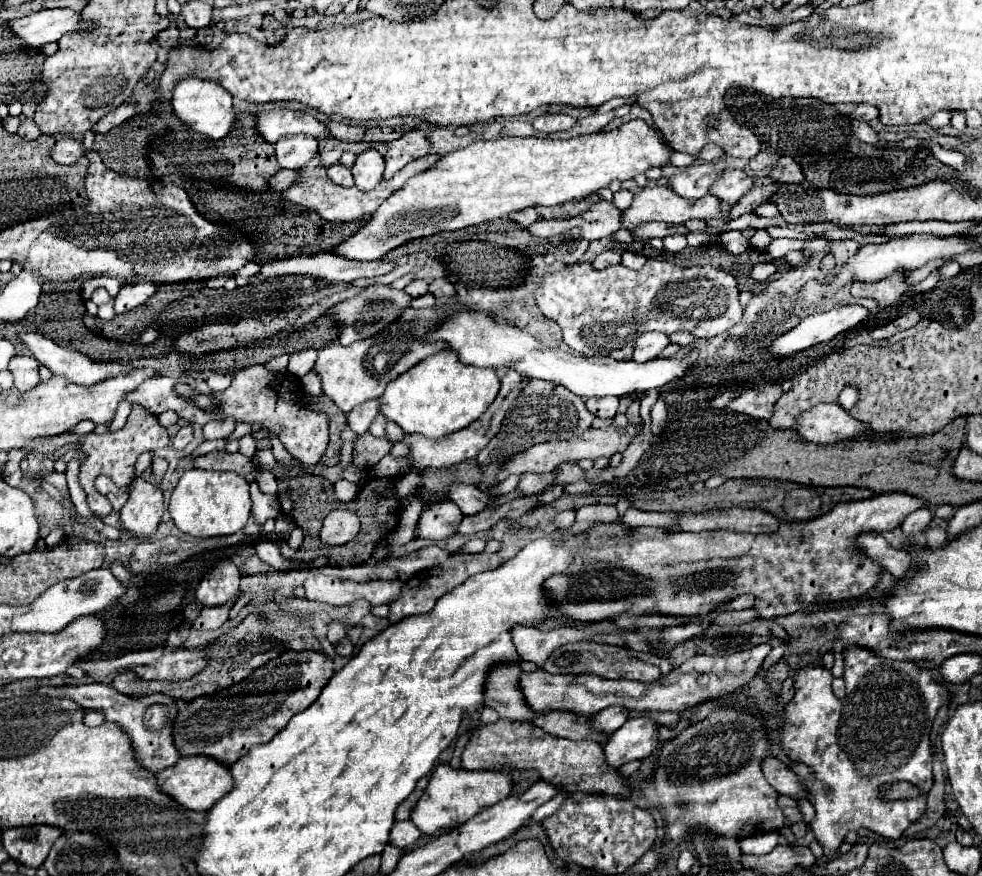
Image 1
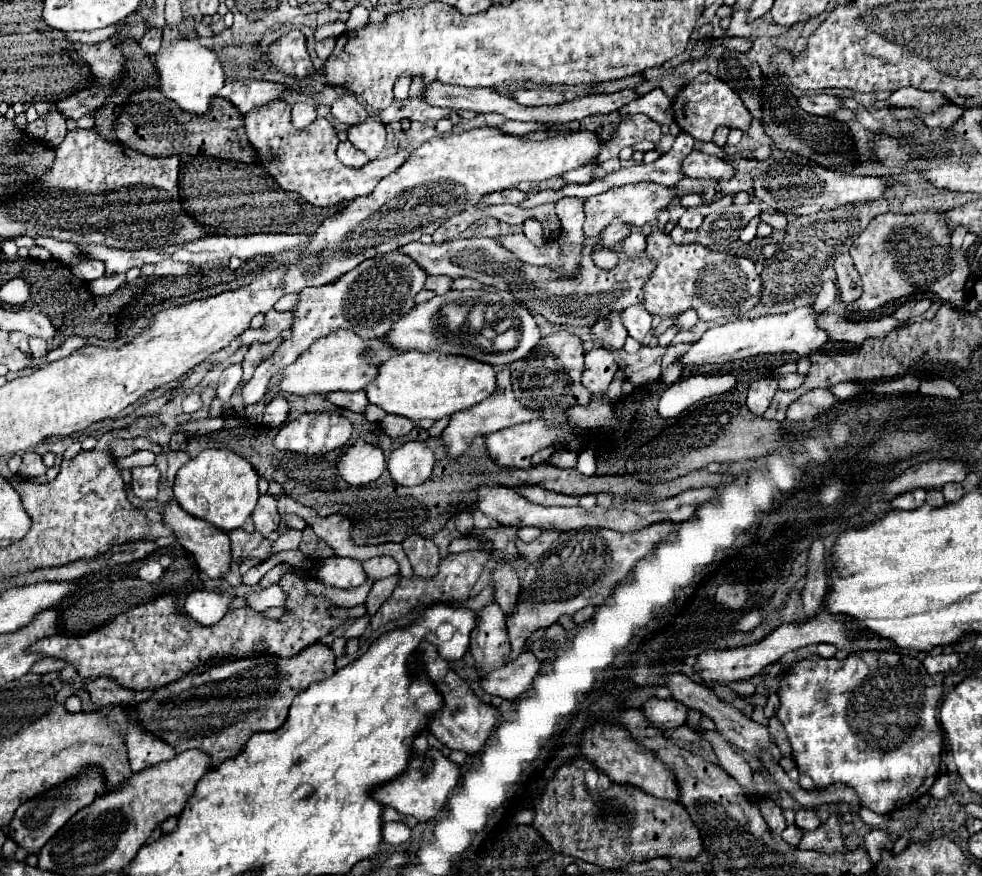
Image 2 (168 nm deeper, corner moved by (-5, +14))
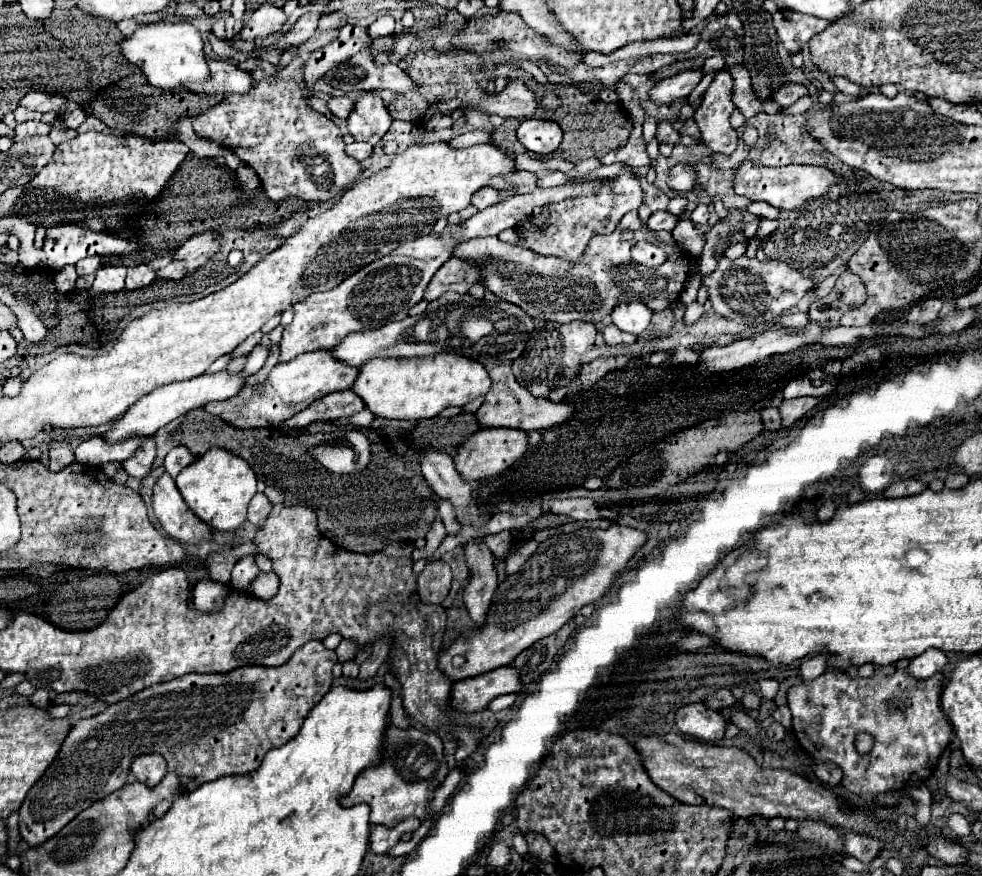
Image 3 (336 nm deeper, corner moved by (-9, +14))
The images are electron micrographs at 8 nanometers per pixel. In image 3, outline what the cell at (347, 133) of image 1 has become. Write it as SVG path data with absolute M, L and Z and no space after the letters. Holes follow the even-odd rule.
M338 96L338 98L332 98L332 100L328 102L328 110L330 110L334 116L346 120L346 118L350 116L350 112L354 110L354 102L352 102L350 98L346 98L346 96Z

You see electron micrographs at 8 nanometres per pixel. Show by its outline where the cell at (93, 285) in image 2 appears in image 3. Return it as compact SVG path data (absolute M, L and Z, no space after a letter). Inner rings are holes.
M130 266L128 276L126 276L126 290L136 290L142 286L148 286L156 278L156 272L150 270L148 266Z

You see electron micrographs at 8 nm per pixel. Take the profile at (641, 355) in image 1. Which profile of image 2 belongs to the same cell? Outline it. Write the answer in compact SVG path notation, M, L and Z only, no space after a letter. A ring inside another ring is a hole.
M634 304L622 312L622 324L634 340L642 342L652 332L652 314L642 304Z

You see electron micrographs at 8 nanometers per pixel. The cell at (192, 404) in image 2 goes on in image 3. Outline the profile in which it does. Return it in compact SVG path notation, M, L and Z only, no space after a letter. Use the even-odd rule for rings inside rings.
M314 350L306 352L290 362L276 364L272 372L268 374L264 386L254 386L248 388L244 386L238 396L226 402L210 402L204 408L210 414L222 416L226 422L236 424L238 428L266 428L266 426L278 426L282 420L290 418L292 414L304 410L308 404L314 400L340 392L340 390L350 390L354 386L354 380L358 378L358 368L346 366L340 360L330 360L326 356L326 350Z

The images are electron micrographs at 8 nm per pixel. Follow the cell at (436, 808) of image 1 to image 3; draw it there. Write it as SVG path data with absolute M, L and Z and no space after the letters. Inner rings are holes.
M390 724L386 730L384 752L384 764L366 768L362 776L356 778L352 790L346 796L342 796L342 804L370 804L372 824L396 826L400 820L408 816L416 816L420 822L424 822L428 816L428 802L434 798L436 788L444 782L448 774L448 764L444 760L442 742L438 734L420 728L400 730L394 724Z

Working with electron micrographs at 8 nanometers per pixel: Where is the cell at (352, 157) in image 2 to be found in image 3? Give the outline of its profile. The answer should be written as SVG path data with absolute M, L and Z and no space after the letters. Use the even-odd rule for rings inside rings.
M352 142L346 146L346 154L350 154L356 160L366 160L372 154L372 146L368 142Z

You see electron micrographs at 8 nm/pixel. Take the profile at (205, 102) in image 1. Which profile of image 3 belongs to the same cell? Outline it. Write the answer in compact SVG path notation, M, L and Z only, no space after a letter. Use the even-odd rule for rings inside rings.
M148 24L146 28L138 28L132 38L124 38L122 52L132 64L142 68L152 86L162 90L174 92L174 88L186 88L186 84L204 84L210 78L204 42L192 24Z

